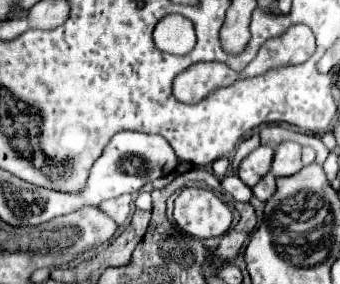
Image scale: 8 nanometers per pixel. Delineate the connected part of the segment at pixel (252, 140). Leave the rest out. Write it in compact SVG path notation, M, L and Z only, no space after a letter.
M257 134L249 136L247 140L243 140L243 142L239 144L239 148L237 148L235 156L233 156L233 172L237 172L237 168L239 168L241 160L243 160L249 152L253 152L257 146L261 146L261 142L259 142L259 136L257 136Z

